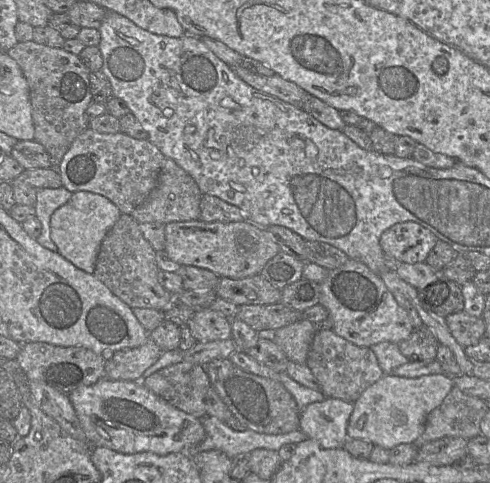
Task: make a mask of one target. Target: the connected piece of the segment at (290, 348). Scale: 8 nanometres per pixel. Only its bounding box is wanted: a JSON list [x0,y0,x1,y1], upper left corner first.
[275,319,317,364]

